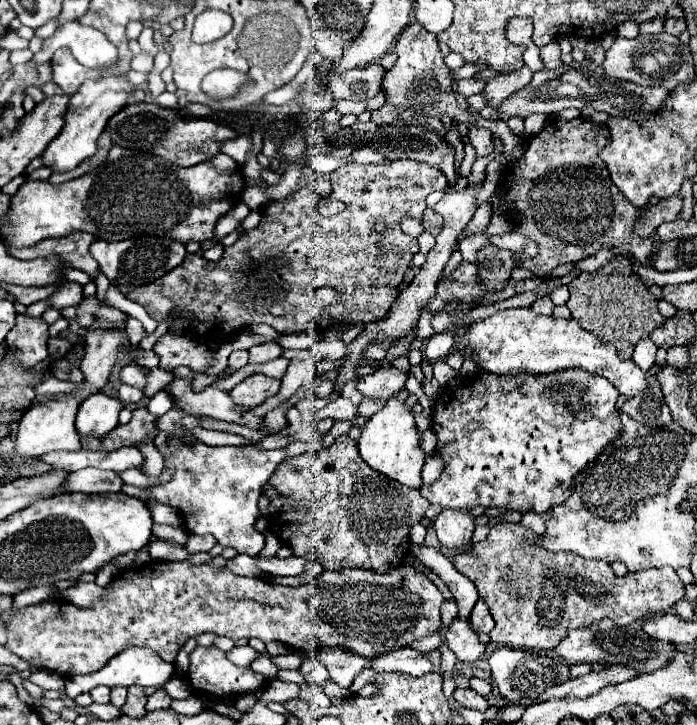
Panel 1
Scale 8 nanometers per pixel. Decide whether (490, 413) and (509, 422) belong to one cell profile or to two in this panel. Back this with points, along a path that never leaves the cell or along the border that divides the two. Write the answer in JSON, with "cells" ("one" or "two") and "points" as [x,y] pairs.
{"cells":"one","points":[[499,420]]}

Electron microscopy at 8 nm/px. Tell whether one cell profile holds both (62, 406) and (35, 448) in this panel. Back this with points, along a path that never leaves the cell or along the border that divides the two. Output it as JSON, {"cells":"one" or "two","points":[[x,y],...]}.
{"cells":"one","points":[[43,426]]}

